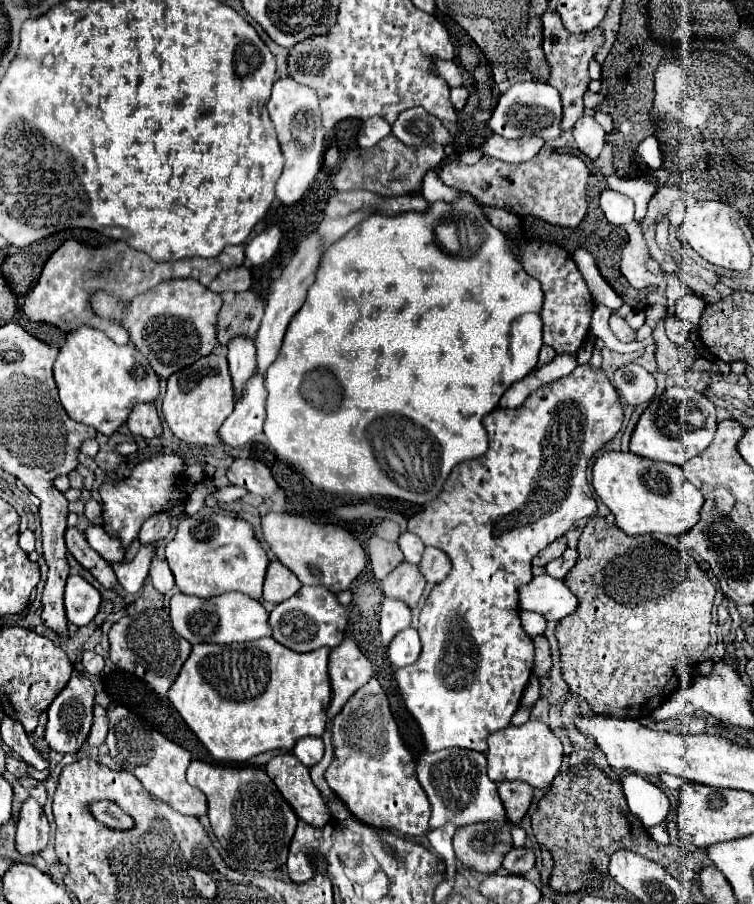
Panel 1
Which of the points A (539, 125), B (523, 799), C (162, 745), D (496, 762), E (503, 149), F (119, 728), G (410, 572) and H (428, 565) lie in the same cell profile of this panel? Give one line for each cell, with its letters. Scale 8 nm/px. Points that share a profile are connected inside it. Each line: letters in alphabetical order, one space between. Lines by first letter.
A
B
C F
D
E
G
H

